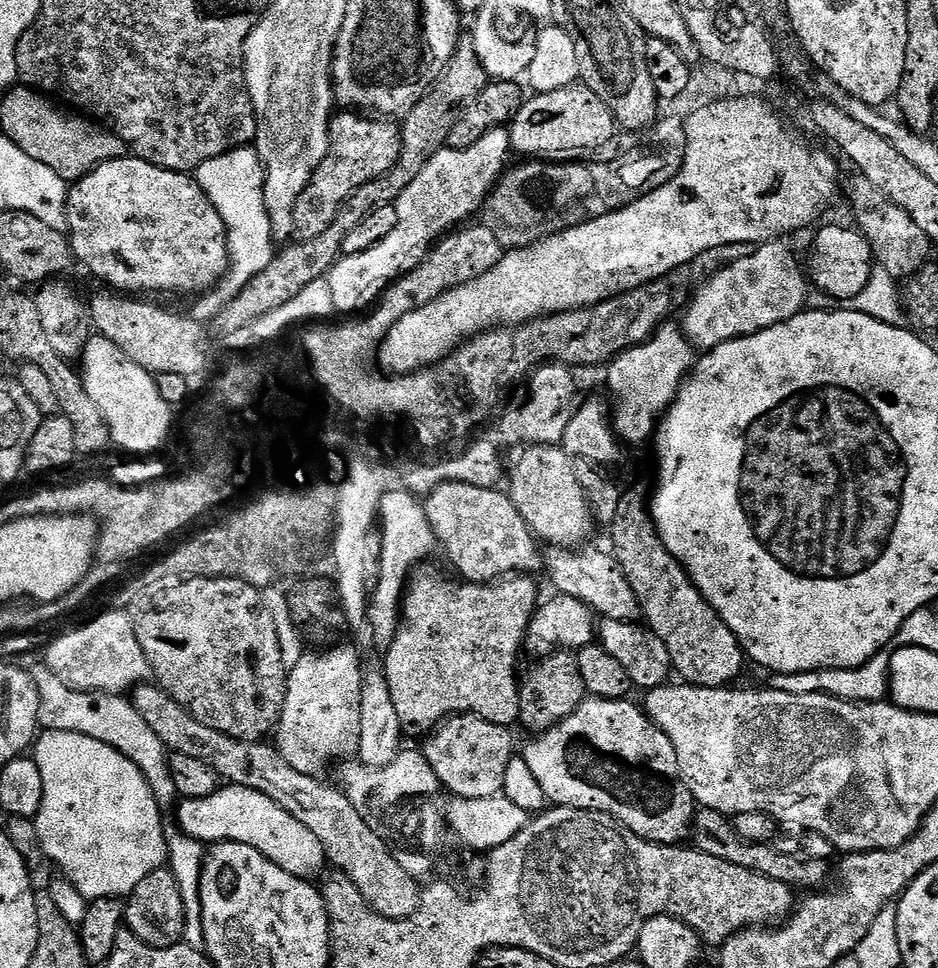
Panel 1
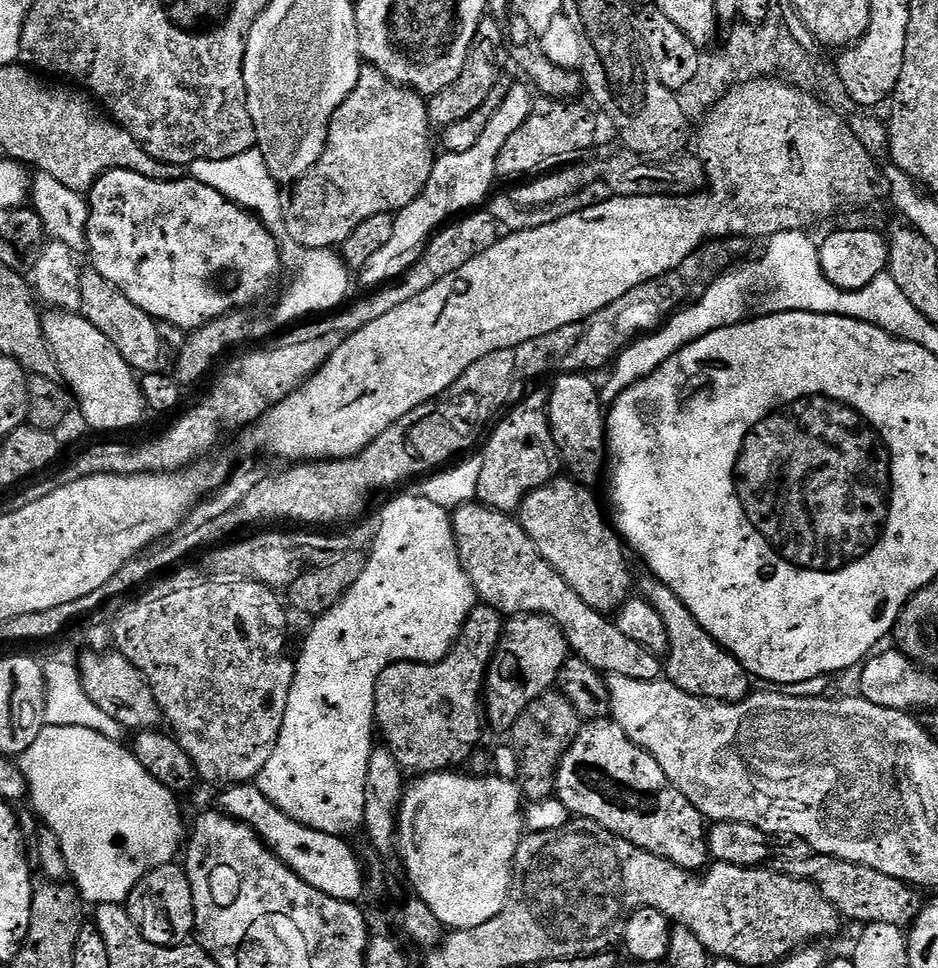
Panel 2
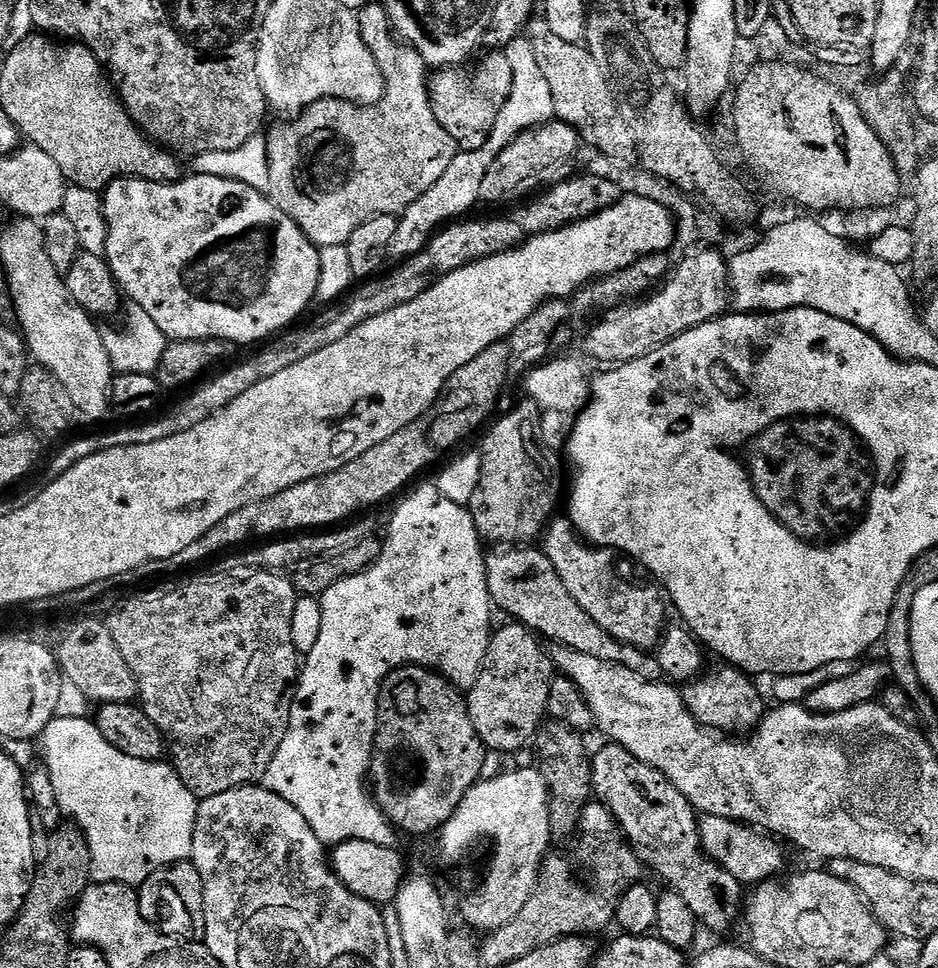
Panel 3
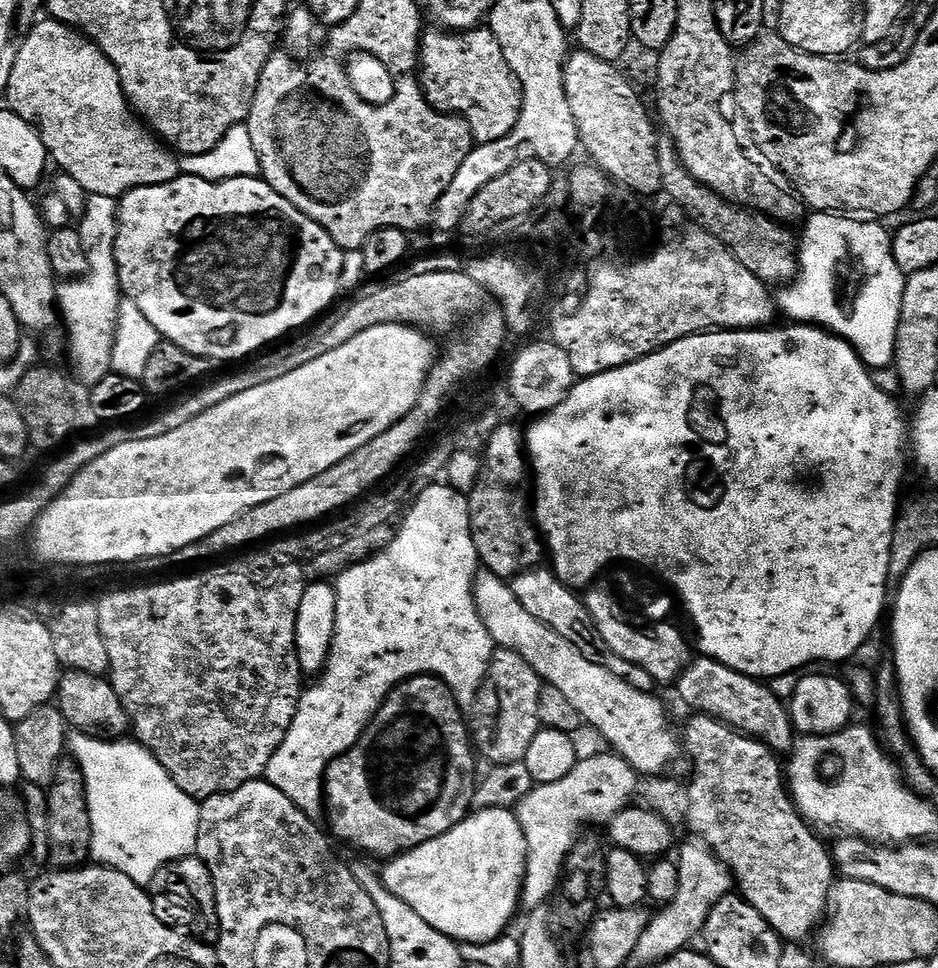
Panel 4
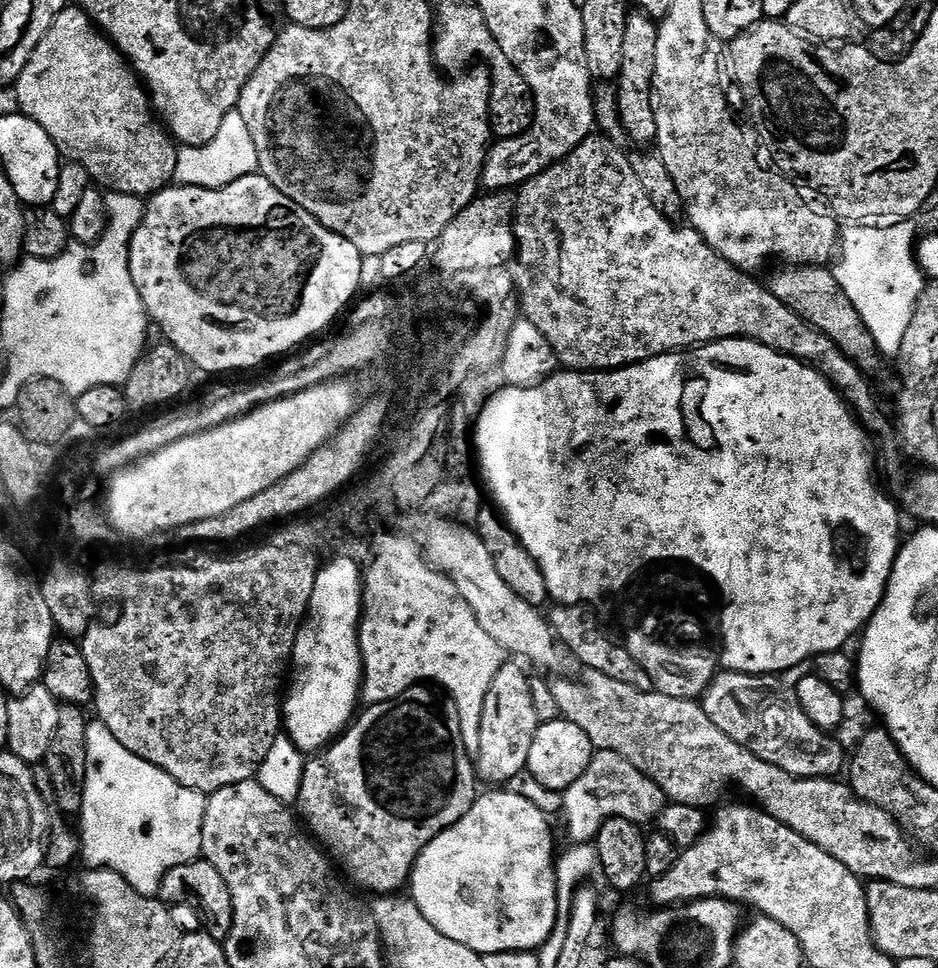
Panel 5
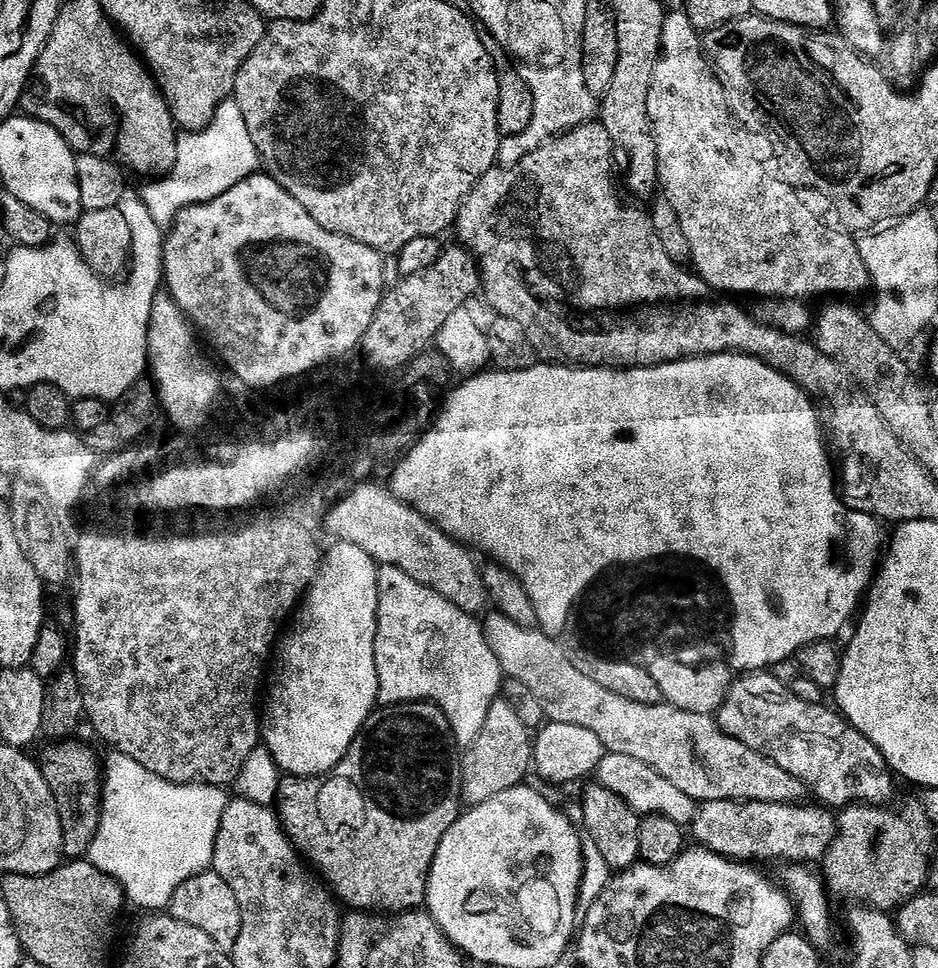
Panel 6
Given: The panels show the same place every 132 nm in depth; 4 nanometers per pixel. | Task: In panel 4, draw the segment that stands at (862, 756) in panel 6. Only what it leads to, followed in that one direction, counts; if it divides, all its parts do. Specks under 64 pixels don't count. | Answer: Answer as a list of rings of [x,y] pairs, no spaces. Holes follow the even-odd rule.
[[[701,655],[693,659],[684,669],[680,679],[676,681],[675,691],[680,691],[680,700],[686,707],[692,708],[693,713],[712,716],[722,723],[743,732],[745,736],[752,736],[761,740],[777,754],[791,753],[794,747],[794,729],[792,716],[789,714],[785,701],[775,691],[767,688],[767,683],[761,682],[755,676],[747,676],[735,672],[719,664],[708,656]]]

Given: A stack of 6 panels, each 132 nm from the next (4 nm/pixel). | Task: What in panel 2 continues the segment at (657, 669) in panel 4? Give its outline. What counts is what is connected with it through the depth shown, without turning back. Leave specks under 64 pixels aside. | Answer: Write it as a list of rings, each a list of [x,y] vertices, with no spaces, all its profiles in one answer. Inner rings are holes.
[[[557,478],[545,488],[534,490],[520,503],[520,525],[530,534],[534,546],[538,546],[538,554],[566,578],[588,606],[605,614],[615,614],[634,592],[632,572],[628,569],[629,553],[606,512],[604,516],[596,505],[593,489],[577,479],[564,479]]]

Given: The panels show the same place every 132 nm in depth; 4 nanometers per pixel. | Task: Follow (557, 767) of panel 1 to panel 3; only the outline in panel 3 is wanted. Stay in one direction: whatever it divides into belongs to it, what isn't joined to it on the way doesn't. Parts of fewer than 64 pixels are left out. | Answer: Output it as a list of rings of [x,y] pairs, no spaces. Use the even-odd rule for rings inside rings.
[[[605,743],[600,753],[591,757],[592,761],[592,790],[595,799],[611,810],[623,839],[627,841],[636,857],[645,869],[657,872],[665,880],[671,891],[682,894],[683,900],[694,910],[697,920],[705,929],[712,932],[724,932],[732,923],[739,921],[742,916],[742,905],[746,900],[746,888],[734,874],[726,874],[722,866],[718,866],[704,853],[700,841],[700,821],[698,813],[691,802],[662,775],[658,770],[646,766],[634,754],[627,752],[621,744]]]

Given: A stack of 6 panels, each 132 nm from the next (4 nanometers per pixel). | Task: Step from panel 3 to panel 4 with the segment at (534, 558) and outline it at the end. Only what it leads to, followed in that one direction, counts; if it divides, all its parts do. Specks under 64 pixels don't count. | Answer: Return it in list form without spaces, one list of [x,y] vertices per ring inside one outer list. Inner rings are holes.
[[[537,566],[517,571],[515,574],[517,576],[511,577],[510,580],[514,598],[518,598],[518,602],[522,602],[522,606],[526,606],[526,611],[534,618],[538,618],[538,622],[550,626],[550,630],[554,630],[554,634],[562,634],[562,638],[566,638],[566,642],[572,643],[580,653],[586,654],[586,658],[590,658],[590,662],[610,670],[610,674],[622,678],[622,682],[630,682],[630,686],[634,686],[634,690],[650,693],[657,691],[657,682],[654,678],[650,678],[650,673],[642,670],[642,666],[634,666],[634,662],[626,662],[626,658],[614,654],[614,650],[610,650],[610,646],[606,646],[602,634],[598,634],[594,618],[590,618],[590,614],[584,609],[583,599],[567,584],[563,584],[551,567]]]

